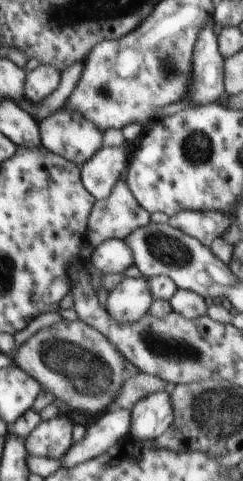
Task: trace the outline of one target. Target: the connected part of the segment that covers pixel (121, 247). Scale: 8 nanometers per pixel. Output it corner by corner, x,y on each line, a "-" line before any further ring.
108,239
92,249
90,258
92,264
100,270
102,276
124,272
135,264
133,252
123,239

